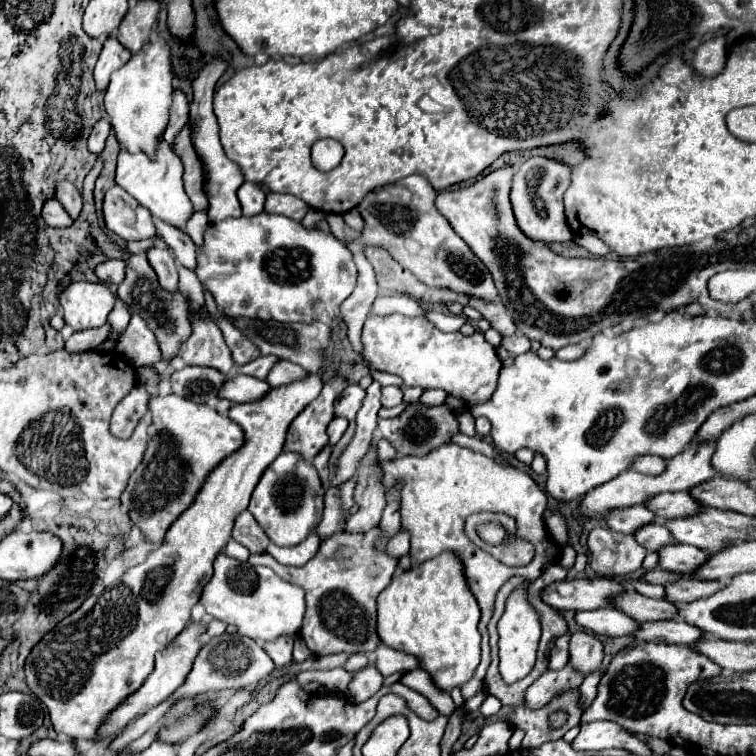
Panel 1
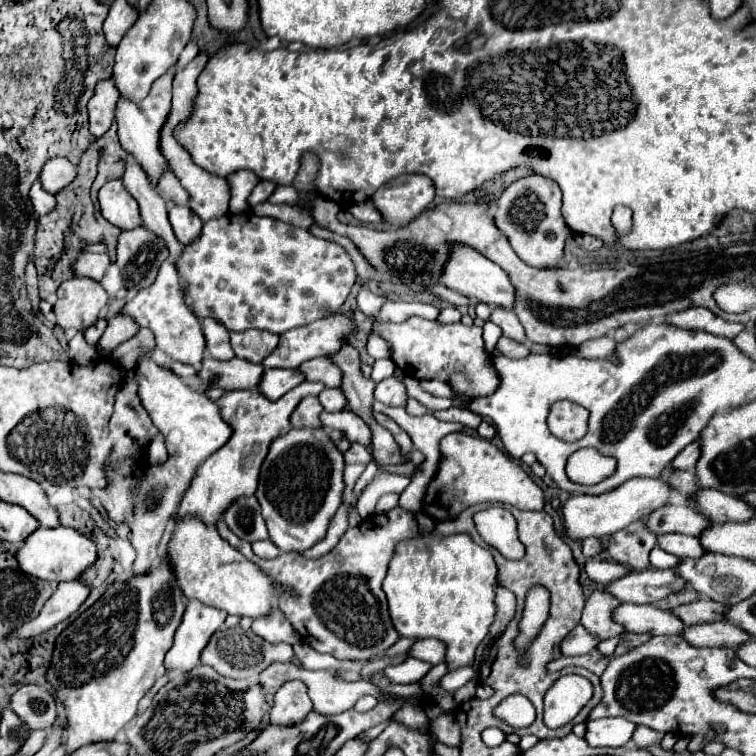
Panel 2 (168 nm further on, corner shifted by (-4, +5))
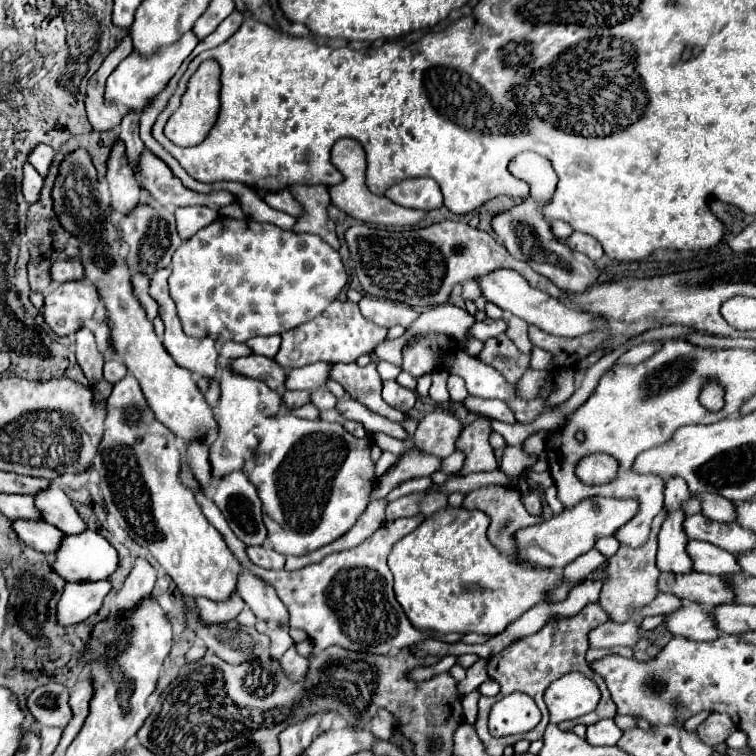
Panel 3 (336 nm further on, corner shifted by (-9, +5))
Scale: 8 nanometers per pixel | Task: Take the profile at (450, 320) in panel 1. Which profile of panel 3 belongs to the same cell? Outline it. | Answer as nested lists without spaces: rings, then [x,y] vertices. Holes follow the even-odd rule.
[[[363,296],[359,302],[359,308],[367,320],[379,326],[385,326],[385,328],[391,328],[397,324],[409,328],[413,320],[419,316],[413,308],[406,304],[391,302],[383,298],[371,298],[371,296]]]

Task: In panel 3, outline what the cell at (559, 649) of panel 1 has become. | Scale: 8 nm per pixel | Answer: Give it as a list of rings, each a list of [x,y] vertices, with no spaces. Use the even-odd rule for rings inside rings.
[[[635,620],[627,622],[605,622],[589,634],[589,644],[595,648],[613,648],[613,646],[635,646],[641,638],[641,626]]]

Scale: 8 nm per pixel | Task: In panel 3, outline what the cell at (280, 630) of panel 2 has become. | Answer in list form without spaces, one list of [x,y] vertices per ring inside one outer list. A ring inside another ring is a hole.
[[[243,568],[243,574],[237,582],[239,596],[245,600],[245,604],[253,610],[253,614],[259,620],[275,622],[275,624],[287,624],[289,614],[279,596],[275,594],[273,586],[267,586],[267,582],[261,582],[261,578],[255,578],[249,570]]]

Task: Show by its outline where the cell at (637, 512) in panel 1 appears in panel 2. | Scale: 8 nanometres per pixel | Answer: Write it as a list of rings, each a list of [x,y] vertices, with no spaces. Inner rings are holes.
[[[666,504],[654,514],[648,514],[644,518],[646,526],[654,530],[654,534],[668,534],[668,532],[680,532],[688,536],[700,536],[700,532],[710,524],[700,512],[696,512],[690,506],[672,506]]]

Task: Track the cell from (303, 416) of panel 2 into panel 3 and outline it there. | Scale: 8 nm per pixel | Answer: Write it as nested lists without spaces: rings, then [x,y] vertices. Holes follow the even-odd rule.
[[[285,390],[281,400],[283,400],[283,406],[285,406],[287,410],[291,410],[291,408],[299,408],[299,406],[307,404],[307,402],[309,402],[309,396],[311,396],[311,392],[307,392],[307,390],[303,390],[303,392]]]

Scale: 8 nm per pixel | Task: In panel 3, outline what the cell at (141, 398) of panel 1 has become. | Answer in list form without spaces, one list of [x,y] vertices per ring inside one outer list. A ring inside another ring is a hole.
[[[127,374],[113,386],[111,396],[107,398],[107,418],[103,422],[105,434],[95,454],[95,468],[101,476],[103,498],[107,514],[115,518],[115,522],[133,538],[141,548],[149,550],[157,562],[167,570],[167,574],[175,580],[181,594],[187,596],[205,596],[209,600],[227,600],[235,586],[237,576],[241,572],[239,560],[227,548],[223,536],[217,528],[213,528],[201,512],[201,506],[195,500],[195,494],[189,486],[185,486],[179,478],[181,470],[181,454],[175,446],[175,434],[157,422],[155,414],[147,406],[147,400],[139,388],[139,382]]]

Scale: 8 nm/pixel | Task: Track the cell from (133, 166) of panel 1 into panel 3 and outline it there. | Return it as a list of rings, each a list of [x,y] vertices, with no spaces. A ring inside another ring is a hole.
[[[191,30],[183,38],[179,38],[179,42],[155,50],[155,54],[151,54],[149,58],[143,58],[137,50],[133,50],[133,54],[129,54],[123,62],[119,62],[119,66],[107,78],[107,100],[121,102],[121,106],[125,106],[127,110],[141,112],[145,108],[145,104],[165,88],[165,84],[179,70],[181,62],[191,54],[191,50],[197,46],[197,42],[199,40],[195,38],[195,34]]]

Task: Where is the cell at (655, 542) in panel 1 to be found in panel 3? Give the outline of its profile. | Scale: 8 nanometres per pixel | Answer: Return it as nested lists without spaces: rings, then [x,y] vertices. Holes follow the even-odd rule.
[[[689,540],[687,544],[687,554],[693,558],[693,570],[703,572],[703,574],[737,574],[741,572],[741,566],[735,558],[735,554],[721,550],[709,542],[699,542],[699,540]]]

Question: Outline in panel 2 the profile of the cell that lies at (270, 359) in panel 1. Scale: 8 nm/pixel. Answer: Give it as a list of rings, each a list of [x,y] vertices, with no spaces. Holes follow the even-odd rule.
[[[332,314],[328,318],[312,322],[308,326],[288,330],[286,334],[282,334],[280,344],[276,346],[276,350],[270,356],[264,358],[262,366],[264,368],[298,368],[306,360],[312,360],[312,358],[318,358],[318,356],[326,356],[326,354],[334,354],[340,348],[342,338],[348,338],[348,334],[352,330],[354,330],[352,320],[348,320],[346,316],[340,316],[340,314]]]

